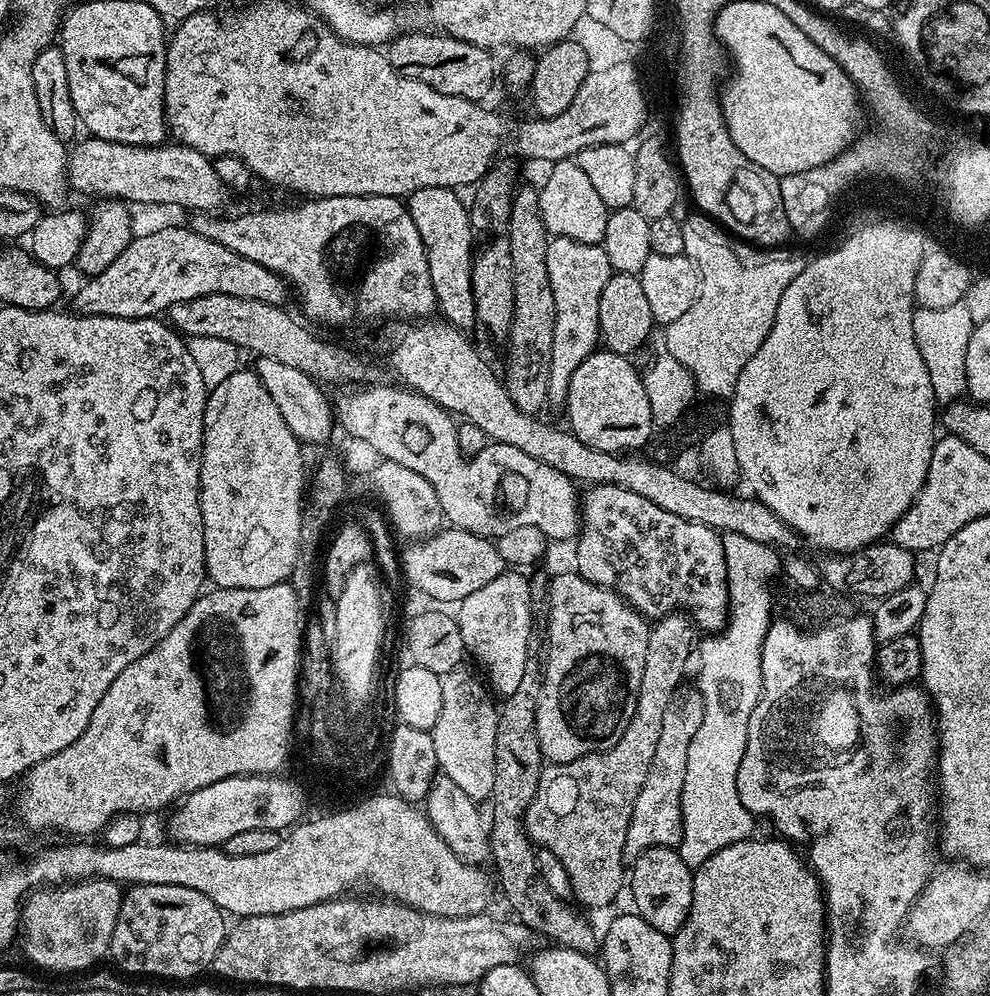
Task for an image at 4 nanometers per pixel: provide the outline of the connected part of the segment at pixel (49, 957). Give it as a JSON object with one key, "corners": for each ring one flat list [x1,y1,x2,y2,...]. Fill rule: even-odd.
{"corners":[[103,878,33,891,21,911,20,944,27,958,50,972,78,972,95,967,94,964,111,951,123,893,117,881]]}

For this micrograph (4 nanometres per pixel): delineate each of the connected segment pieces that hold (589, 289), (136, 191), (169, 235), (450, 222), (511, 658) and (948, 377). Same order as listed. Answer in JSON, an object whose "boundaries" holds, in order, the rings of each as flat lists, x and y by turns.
{"boundaries":[[[553,236,546,250,546,274,550,274,550,294,554,294,556,311,548,391,549,401,555,402,567,397,570,378,574,378,578,366,582,366,601,343,598,302,602,302,602,289,614,273,610,258,606,258,606,250,601,245]],[[84,138,75,145,76,149,66,156,66,175,69,185,88,196,122,200,135,206,140,203,177,203,187,210,216,210,220,199,226,193,226,185,215,173,215,166,209,157,185,144,165,142,155,146,146,144,119,144,109,140]],[[183,225,133,237,129,246,102,272,87,279,73,298,71,309,81,316,120,317,137,320,157,317,178,302,192,301,206,294,222,293,244,300,266,302,283,307,290,293,289,285,276,272,242,258]],[[423,188,407,197,406,203,410,218,414,218,414,226,418,226,418,234,422,238,422,246,426,250,426,262,430,266,430,282,434,282,436,307,441,313,444,311,443,319,452,327,469,330,468,328,476,328,478,324,475,312,475,294,472,289,474,231,465,201,460,201,456,196,459,195,451,188]],[[505,570,488,584,487,591,489,593,497,592,496,600,480,600,477,604,472,604,474,602,464,602,458,608,460,609,460,612,458,611,458,619,460,629,462,630,462,642,464,643,467,655,471,659,473,656,484,667,485,673,483,672,483,675,486,677,491,691,497,697,500,695,500,698,512,696,514,690,518,690,518,685,522,682,522,674,530,662,528,643,532,640,532,603,534,603,534,597,529,577,524,577,522,573,524,572,520,570]],[[963,302,941,308,917,307,912,313,912,321,914,322,914,338,918,342,922,362,926,362,926,370,930,370,930,382,934,386,937,401,944,406,959,401,966,392,966,346,970,343,973,326,970,311]]]}

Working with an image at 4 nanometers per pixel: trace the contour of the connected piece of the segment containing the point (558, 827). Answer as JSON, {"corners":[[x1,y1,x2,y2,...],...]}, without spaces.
{"corners":[[684,614,664,616,653,623,648,633,646,650,646,670,642,672,642,686,636,699,636,713,622,729,622,735,610,750,591,752,574,762,565,764,549,763,540,773,538,790,524,815,524,828,533,844,543,851,556,856,565,867,573,889,588,892,584,904,588,908,604,908,626,884,626,834,630,830,630,818,634,814,634,804,646,774,650,774,650,762,654,762,654,749,658,747,658,737,662,734,662,717,670,706,673,696,681,687,680,679,688,668,688,659,694,656,694,641,698,632,691,619]]}

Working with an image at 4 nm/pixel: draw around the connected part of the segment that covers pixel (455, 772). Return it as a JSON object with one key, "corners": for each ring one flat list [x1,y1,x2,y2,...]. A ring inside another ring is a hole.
{"corners":[[464,671,444,673,442,714,438,714,438,722,430,731,434,738,434,754,439,771,456,782,470,799,480,802,483,796,484,799,491,797,496,777,498,708,492,705,493,697,485,681,479,675,476,677,474,673]]}

